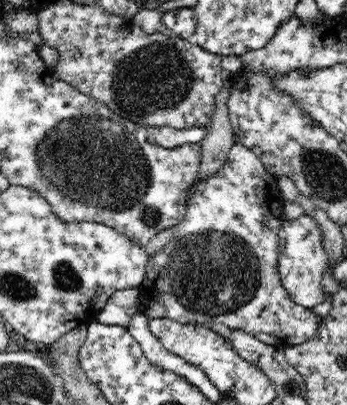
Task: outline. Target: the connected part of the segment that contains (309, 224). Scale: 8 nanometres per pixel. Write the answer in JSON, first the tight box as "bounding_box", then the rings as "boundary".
{"bounding_box":[277,215,329,308],"boundary":[[[301,215],[297,219],[284,221],[279,232],[279,252],[277,269],[281,284],[289,293],[291,301],[303,306],[313,308],[322,304],[325,300],[325,290],[321,287],[325,270],[329,266],[328,253],[323,248],[321,229],[317,221],[307,215]]]}

